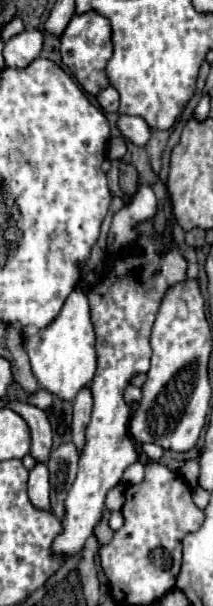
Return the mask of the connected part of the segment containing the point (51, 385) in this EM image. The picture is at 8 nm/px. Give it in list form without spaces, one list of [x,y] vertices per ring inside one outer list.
[[[73,290],[69,294],[59,316],[47,328],[39,330],[39,336],[31,336],[25,344],[25,350],[29,354],[31,370],[39,386],[61,400],[71,402],[77,392],[93,380],[97,368],[95,332],[89,320],[89,304],[83,290]]]

